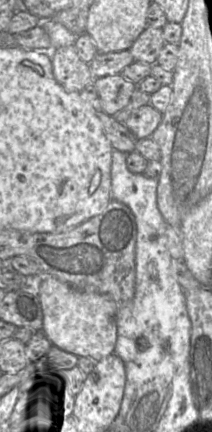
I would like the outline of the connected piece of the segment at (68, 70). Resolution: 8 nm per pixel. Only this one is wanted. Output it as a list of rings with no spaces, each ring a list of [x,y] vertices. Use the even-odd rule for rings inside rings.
[[[74,45],[56,49],[52,70],[56,81],[69,92],[81,92],[95,80],[89,63],[79,57]]]

